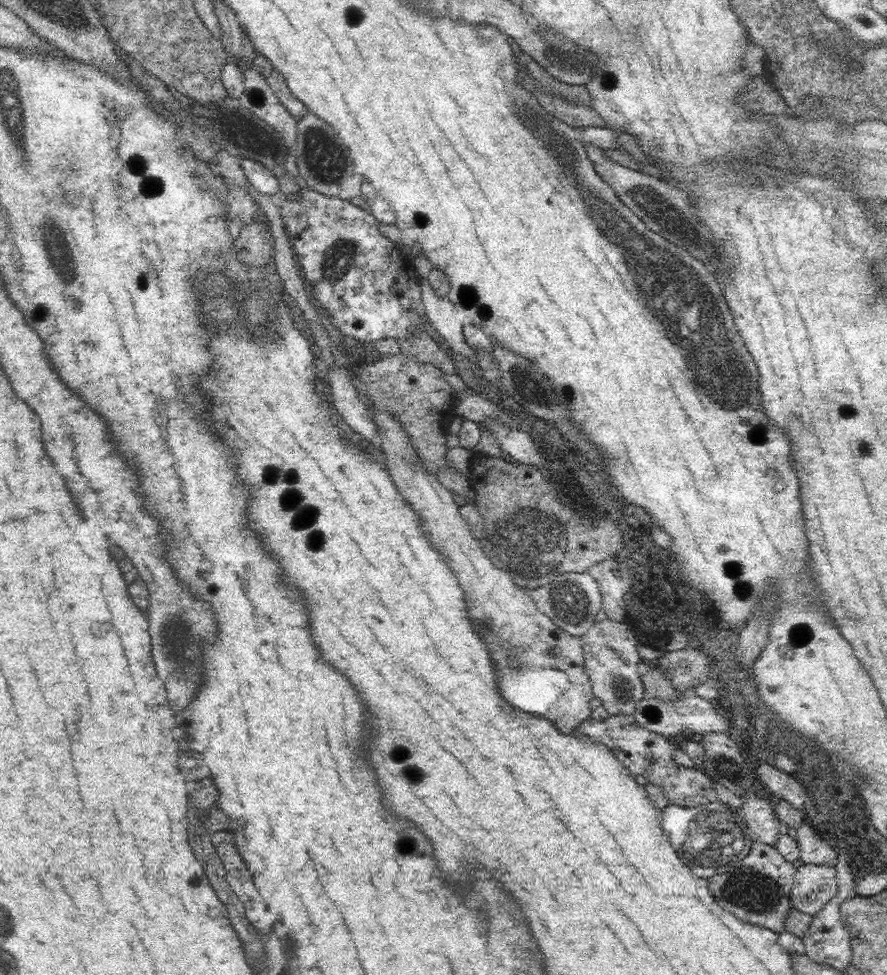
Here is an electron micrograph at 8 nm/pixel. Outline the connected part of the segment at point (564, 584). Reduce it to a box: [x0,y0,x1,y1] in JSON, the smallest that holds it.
[526,573,603,637]

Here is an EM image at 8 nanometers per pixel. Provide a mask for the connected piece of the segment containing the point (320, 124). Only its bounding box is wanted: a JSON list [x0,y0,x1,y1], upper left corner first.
[294,112,364,201]

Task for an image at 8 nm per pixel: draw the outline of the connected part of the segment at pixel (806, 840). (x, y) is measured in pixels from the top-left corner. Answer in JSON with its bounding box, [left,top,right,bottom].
[797,821,837,866]

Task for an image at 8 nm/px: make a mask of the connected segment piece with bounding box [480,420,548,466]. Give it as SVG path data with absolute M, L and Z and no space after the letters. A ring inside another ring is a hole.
M495 420L480 421L480 428L490 431L498 439L498 445L502 447L502 450L510 454L514 460L532 466L548 464L548 460L540 456L540 450L527 431L512 428Z

